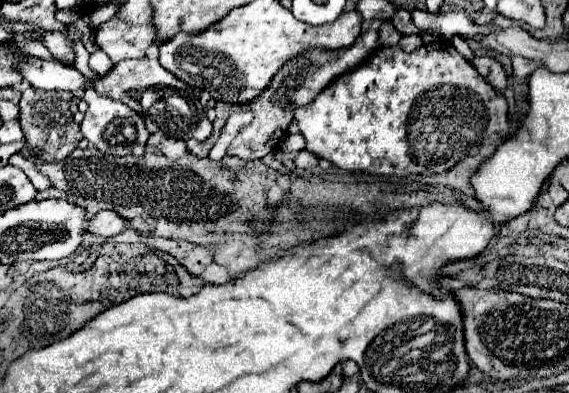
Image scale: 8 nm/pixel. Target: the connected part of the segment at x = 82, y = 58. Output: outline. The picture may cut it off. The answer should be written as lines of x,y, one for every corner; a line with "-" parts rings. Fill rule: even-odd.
78,40
74,43
73,49
75,51
75,65
74,67
81,71
84,75
87,75
89,79
94,79
97,77
97,73
91,70
89,67
89,58
90,54
84,47
84,44
82,43
81,40

